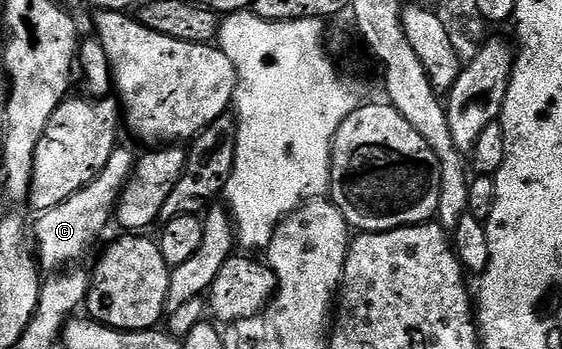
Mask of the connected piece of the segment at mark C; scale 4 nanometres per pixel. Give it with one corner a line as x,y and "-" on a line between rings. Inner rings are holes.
124,145
116,146
109,157
105,169
87,187
83,187
73,197
69,197
61,205
42,212
39,220
33,223
33,238
37,248
40,264
44,268
63,269
74,259
79,259
87,251
91,239
95,239
103,231
107,222
112,222
119,206
119,195
131,177
137,162
136,152
131,152
-
67,263
67,264
66,264

